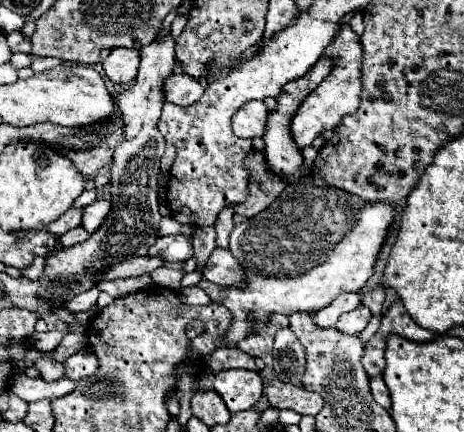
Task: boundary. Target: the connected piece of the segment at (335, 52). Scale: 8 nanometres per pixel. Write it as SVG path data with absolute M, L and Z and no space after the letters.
M342 23L336 37L322 53L322 59L332 61L330 75L304 99L296 117L292 119L292 137L300 149L312 145L312 141L322 131L334 129L342 121L342 117L358 109L362 101L362 57L364 57L364 49L362 49L360 37L350 29L348 23Z

